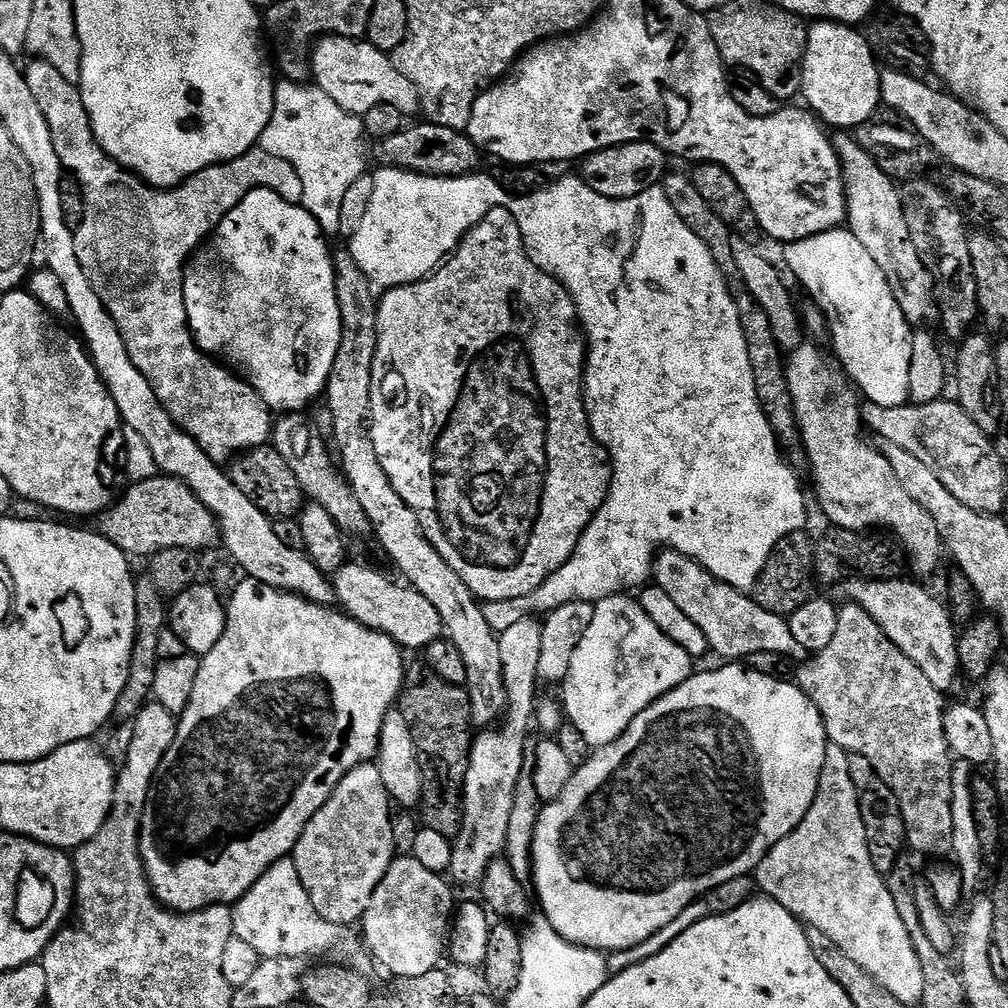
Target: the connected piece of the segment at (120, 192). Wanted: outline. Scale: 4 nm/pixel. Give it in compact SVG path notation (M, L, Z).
M36 58L31 62L29 68L23 69L30 94L34 94L42 114L46 114L46 126L50 126L50 138L54 138L54 150L58 150L61 169L76 177L84 191L86 214L82 226L74 229L78 262L82 262L82 270L86 278L90 278L94 294L102 298L102 306L110 318L114 318L114 326L118 326L118 334L122 334L122 342L126 342L134 366L138 366L151 382L154 394L158 394L158 402L168 411L170 418L215 464L227 465L250 448L265 447L272 434L274 413L245 380L205 354L196 343L188 325L184 301L184 270L190 257L215 232L222 218L226 218L226 214L230 214L230 210L234 210L252 188L269 188L286 202L303 205L302 178L298 178L298 170L294 170L290 162L282 162L282 158L274 158L274 154L257 146L230 162L215 164L194 174L177 188L152 188L104 153L92 132L79 87L66 82L66 78L62 78L62 74L58 74L58 70L45 60Z

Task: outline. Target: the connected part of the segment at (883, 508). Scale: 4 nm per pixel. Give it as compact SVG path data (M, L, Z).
M812 342L791 349L786 360L786 375L792 409L800 427L800 440L808 455L808 468L816 483L820 508L828 515L827 523L855 532L889 528L893 532L889 533L911 561L911 571L913 568L917 577L934 575L940 564L940 552L942 556L942 541L934 518L906 494L906 486L898 482L894 466L890 466L879 447L871 444L873 441L866 435L862 396L857 386L839 363L830 359L827 351L824 353L808 343Z

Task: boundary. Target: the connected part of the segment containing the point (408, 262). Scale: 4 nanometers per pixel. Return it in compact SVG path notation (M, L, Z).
M380 168L374 175L374 194L371 195L370 206L367 207L366 218L350 239L350 251L354 262L362 266L362 274L371 282L377 293L397 288L405 288L407 284L416 284L426 280L456 250L458 232L452 221L452 211L456 208L455 176L419 176L401 168Z

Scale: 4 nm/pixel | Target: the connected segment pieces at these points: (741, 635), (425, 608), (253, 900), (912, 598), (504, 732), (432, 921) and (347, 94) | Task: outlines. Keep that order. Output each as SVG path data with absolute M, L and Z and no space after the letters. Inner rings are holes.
M661 551L655 557L652 576L655 587L670 594L673 602L698 625L698 630L706 634L709 649L725 656L725 661L740 662L750 654L759 652L782 654L793 662L805 659L805 650L798 646L794 634L790 634L790 626L785 617L770 614L770 610L762 610L762 606L758 606L758 602L751 595L745 594L739 588L732 588L729 584L723 584L721 580L711 576L701 564L689 560L681 552Z
M352 562L344 563L334 574L336 604L347 615L351 616L353 620L358 621L364 628L374 629L375 632L386 634L403 649L417 648L417 650L422 650L430 642L441 639L443 635L441 618L438 615L438 610L426 598L423 598L422 594L418 594L410 586L401 585L394 585L390 579L372 568L367 568L364 564L352 564Z
M285 858L270 866L254 886L236 901L232 908L234 930L232 934L242 938L253 950L258 950L261 958L269 960L285 956L304 960L308 956L324 956L335 950L339 944L352 940L349 929L334 922L328 922L314 910L310 896L303 889L302 881L292 858Z
M853 578L845 580L842 585L844 596L848 602L862 606L878 626L934 682L934 686L941 694L956 684L956 676L961 675L960 659L958 658L958 628L954 617L946 607L943 599L935 600L926 589L915 579L901 578L898 580L869 580L867 578Z
M533 618L518 622L510 626L510 630L499 633L498 650L502 653L502 678L506 682L508 710L499 727L481 731L484 733L481 736L479 733L472 742L462 793L464 818L459 834L453 839L448 871L457 885L475 885L492 861L504 852L510 814L514 811L516 787L526 772L524 739L528 736L528 727L533 727L536 715L536 684L541 683L538 662L542 658L543 629L543 623ZM496 730L497 732L492 732Z
M400 854L393 859L382 882L378 882L378 890L374 890L362 919L362 926L364 926L362 944L373 961L379 967L381 964L386 971L393 972L393 977L418 978L418 974L430 974L430 970L441 967L440 959L446 956L446 945L450 940L450 925L454 919L453 885L444 879L441 873L426 870L426 866L422 866L422 862L418 862L415 856Z
M326 36L315 41L310 52L310 76L315 87L321 88L342 110L363 114L374 106L398 106L405 117L421 111L420 91L392 65L391 55L378 50L367 39L351 36Z

